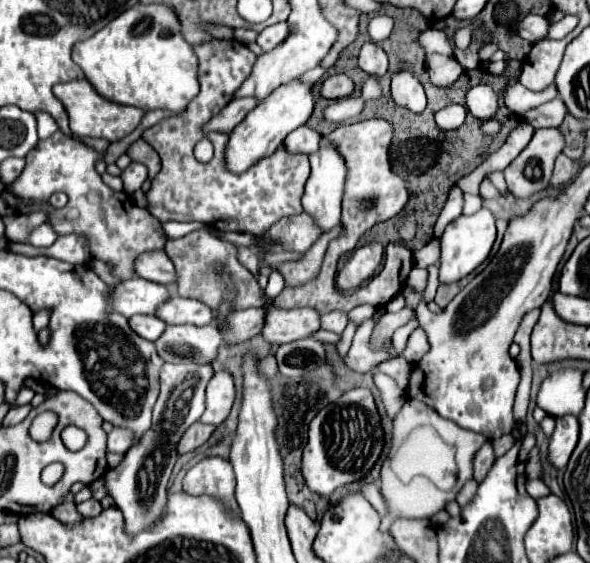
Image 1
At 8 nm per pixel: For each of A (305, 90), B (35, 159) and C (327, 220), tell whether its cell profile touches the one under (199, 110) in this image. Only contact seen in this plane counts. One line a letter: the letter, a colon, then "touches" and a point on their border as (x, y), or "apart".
A: touches (250, 165)
B: touches (151, 214)
C: touches (305, 183)

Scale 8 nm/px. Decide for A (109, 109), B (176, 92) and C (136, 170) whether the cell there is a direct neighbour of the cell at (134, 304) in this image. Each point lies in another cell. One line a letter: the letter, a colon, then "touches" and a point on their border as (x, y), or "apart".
A: apart
B: apart
C: apart

